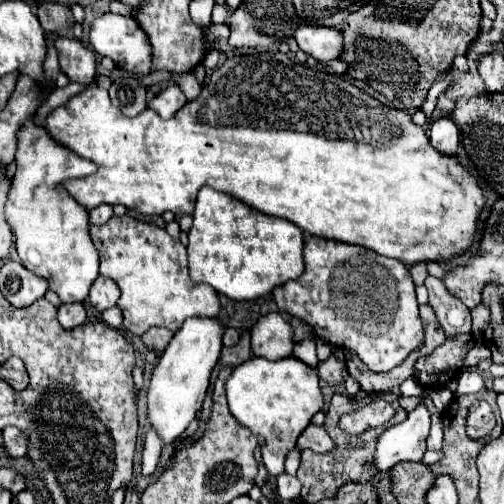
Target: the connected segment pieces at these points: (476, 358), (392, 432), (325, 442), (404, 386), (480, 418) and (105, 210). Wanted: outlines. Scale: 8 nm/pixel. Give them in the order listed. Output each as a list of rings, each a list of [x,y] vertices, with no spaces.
[[[476,342],[464,359],[465,366],[477,366],[484,359],[491,359],[490,350],[482,343]]]
[[[424,404],[408,414],[400,424],[390,426],[378,438],[374,458],[366,462],[366,470],[384,472],[398,462],[420,462],[426,452],[426,438],[430,432],[430,412]]]
[[[308,426],[306,432],[302,432],[302,436],[298,438],[298,448],[310,448],[314,452],[328,452],[334,446],[332,438],[326,434],[326,430],[322,426]]]
[[[408,378],[400,384],[400,394],[402,396],[420,396],[422,392],[424,392],[424,388],[414,378]]]
[[[476,402],[468,414],[468,434],[472,438],[484,438],[494,428],[494,414],[486,402]]]
[[[102,204],[100,208],[90,210],[90,224],[94,224],[94,226],[106,224],[110,218],[112,218],[112,206],[108,206],[108,204]]]

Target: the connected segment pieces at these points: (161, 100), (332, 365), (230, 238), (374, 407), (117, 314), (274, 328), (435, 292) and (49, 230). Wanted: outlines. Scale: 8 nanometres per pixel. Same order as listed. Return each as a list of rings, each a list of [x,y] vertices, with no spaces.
[[[168,84],[168,86],[164,88],[164,92],[156,94],[148,106],[154,108],[162,118],[170,118],[170,116],[174,116],[186,102],[188,102],[188,100],[186,100],[184,92],[182,92],[176,84]]]
[[[330,354],[328,360],[320,362],[320,366],[318,366],[318,376],[320,376],[322,380],[326,380],[326,382],[338,384],[338,382],[344,380],[344,366],[342,366],[342,362],[336,360],[334,354]]]
[[[210,186],[198,192],[194,224],[188,240],[188,268],[196,284],[208,284],[218,294],[236,302],[250,302],[270,294],[276,286],[298,278],[304,272],[304,232],[284,220],[262,214],[244,202]]]
[[[372,400],[372,404],[366,404],[360,410],[348,412],[340,418],[338,426],[346,432],[346,434],[362,434],[368,428],[376,428],[376,426],[384,426],[392,416],[396,414],[394,406],[390,402],[384,400]]]
[[[116,306],[116,308],[110,308],[110,310],[102,312],[102,320],[108,326],[112,326],[112,328],[120,328],[122,326],[122,312],[120,312],[120,308]]]
[[[270,312],[262,316],[252,328],[252,352],[268,360],[288,358],[294,352],[294,332],[292,326],[282,318],[280,312]]]
[[[428,276],[424,286],[428,288],[430,294],[430,306],[436,312],[436,318],[440,320],[446,336],[456,336],[456,334],[470,334],[472,332],[472,318],[470,310],[454,296],[448,294],[440,278]]]
[[[32,120],[18,132],[16,164],[6,202],[6,220],[14,232],[20,262],[26,264],[30,272],[46,278],[50,290],[58,294],[62,304],[84,302],[92,282],[98,278],[98,252],[88,232],[88,210],[62,190],[62,182],[92,174],[96,164],[54,144],[48,132],[42,126],[34,126]]]

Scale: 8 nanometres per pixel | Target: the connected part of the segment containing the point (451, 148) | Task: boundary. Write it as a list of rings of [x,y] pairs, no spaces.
[[[448,116],[436,118],[430,124],[430,142],[438,152],[442,152],[446,156],[454,156],[456,148],[458,148],[458,128],[456,128],[454,120]]]

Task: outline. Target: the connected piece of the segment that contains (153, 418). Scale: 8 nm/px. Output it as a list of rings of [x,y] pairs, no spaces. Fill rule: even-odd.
[[[190,318],[174,334],[170,344],[160,356],[158,366],[152,372],[150,388],[146,394],[146,410],[150,426],[156,430],[164,444],[176,442],[188,424],[196,418],[196,412],[202,408],[206,396],[212,368],[222,350],[222,322],[206,318]]]

